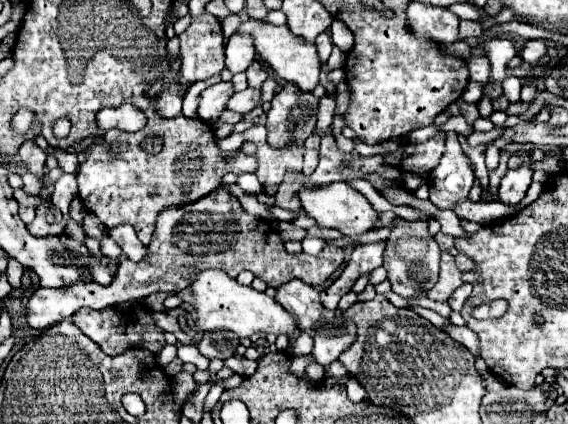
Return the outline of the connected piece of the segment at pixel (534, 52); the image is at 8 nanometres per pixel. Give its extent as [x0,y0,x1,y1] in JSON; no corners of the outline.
[521,40,547,64]

